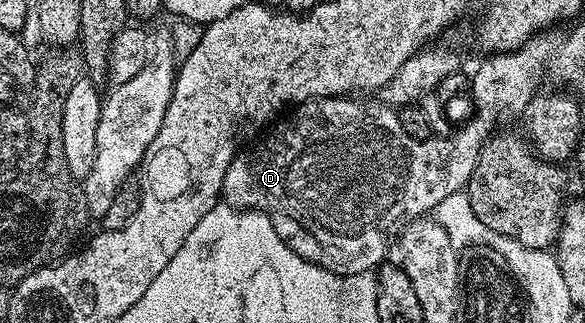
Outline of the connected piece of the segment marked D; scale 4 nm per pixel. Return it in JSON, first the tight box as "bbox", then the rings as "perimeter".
{"bbox":[222,35,554,277],"perimeter":[[[537,35],[529,39],[529,41],[523,41],[518,48],[511,49],[508,53],[493,53],[485,56],[483,58],[485,61],[473,71],[472,77],[470,73],[470,89],[472,85],[472,97],[476,100],[476,114],[474,114],[456,134],[453,132],[448,136],[433,135],[421,141],[418,139],[410,139],[410,135],[406,135],[402,123],[398,123],[396,109],[391,105],[385,105],[384,102],[379,99],[360,101],[364,99],[353,99],[351,96],[341,95],[339,97],[317,97],[314,101],[301,101],[291,112],[281,116],[279,120],[255,142],[257,145],[254,146],[253,149],[244,147],[237,153],[224,176],[224,188],[222,190],[223,204],[228,205],[232,209],[247,209],[249,211],[265,213],[270,219],[270,223],[274,223],[274,231],[278,231],[280,238],[282,238],[295,253],[302,255],[302,259],[314,263],[318,269],[325,269],[331,273],[336,273],[339,277],[353,277],[359,273],[372,273],[377,267],[385,264],[387,257],[384,256],[387,255],[388,248],[390,248],[395,241],[397,244],[398,238],[403,234],[404,230],[408,228],[409,223],[431,214],[433,210],[435,210],[436,205],[442,203],[442,199],[446,199],[446,195],[459,193],[467,186],[470,175],[478,163],[478,155],[482,151],[485,141],[493,136],[494,130],[497,128],[497,126],[495,127],[496,116],[498,116],[499,113],[505,113],[508,117],[519,118],[526,111],[526,103],[530,103],[530,99],[536,96],[538,90],[541,88],[540,79],[542,77],[543,79],[545,78],[546,70],[549,68],[549,61],[552,59],[553,50],[554,41],[552,43],[548,35]]]}

